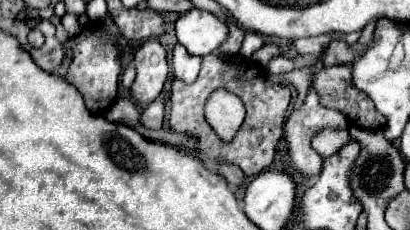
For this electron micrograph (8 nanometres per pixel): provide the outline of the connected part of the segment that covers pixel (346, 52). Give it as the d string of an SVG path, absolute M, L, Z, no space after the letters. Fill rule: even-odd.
M332 40L328 44L328 48L324 50L324 66L334 66L334 64L350 64L354 60L358 60L360 52L354 52L350 44L346 44L344 40Z

